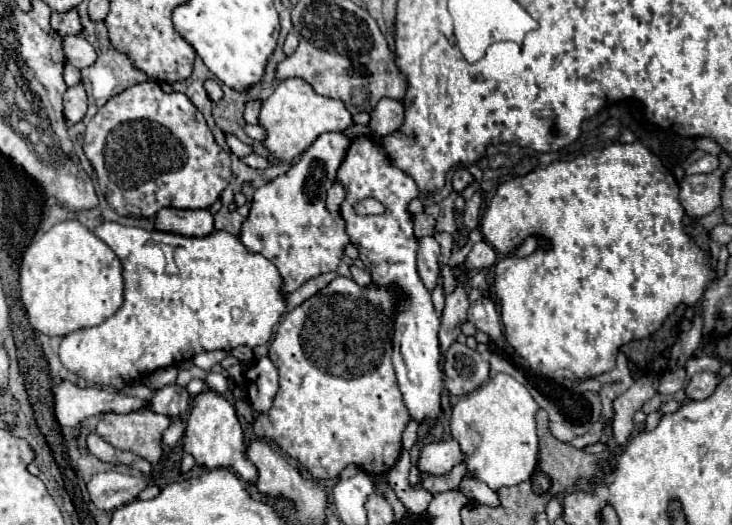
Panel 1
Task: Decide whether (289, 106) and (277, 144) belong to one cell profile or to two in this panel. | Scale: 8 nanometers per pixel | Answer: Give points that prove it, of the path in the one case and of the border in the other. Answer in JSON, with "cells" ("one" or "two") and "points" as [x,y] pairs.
{"cells":"one","points":[[288,124]]}

